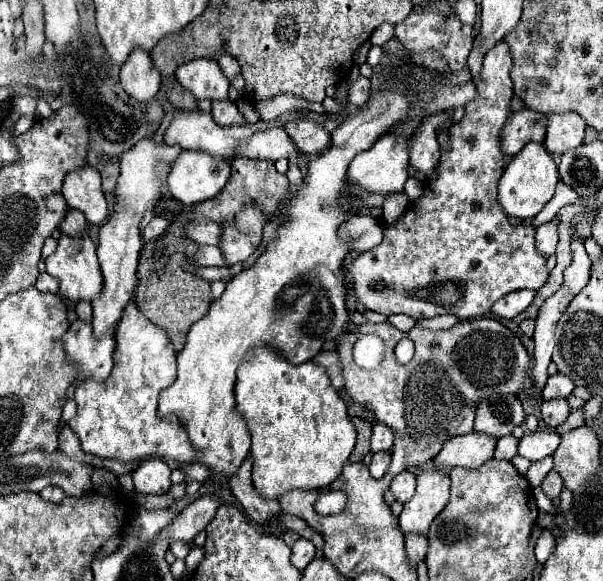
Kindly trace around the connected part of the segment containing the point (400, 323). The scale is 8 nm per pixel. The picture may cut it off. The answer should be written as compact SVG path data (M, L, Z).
M395 314L395 316L389 316L389 324L393 324L401 332L409 332L415 326L415 320L403 314Z

